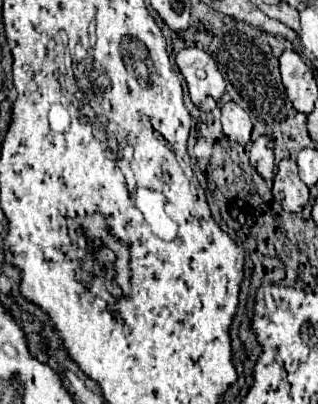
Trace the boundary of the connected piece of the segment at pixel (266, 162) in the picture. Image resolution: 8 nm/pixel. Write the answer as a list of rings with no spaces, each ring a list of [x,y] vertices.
[[[259,136],[253,146],[251,146],[251,166],[265,178],[271,180],[273,178],[273,168],[275,168],[275,160],[273,160],[273,144],[267,136]]]

